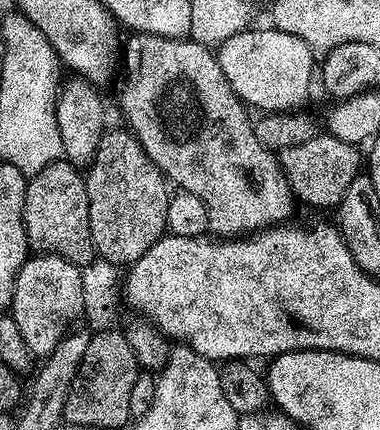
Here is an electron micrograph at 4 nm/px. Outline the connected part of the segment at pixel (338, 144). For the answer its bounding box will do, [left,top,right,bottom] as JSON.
[277,133,361,208]

